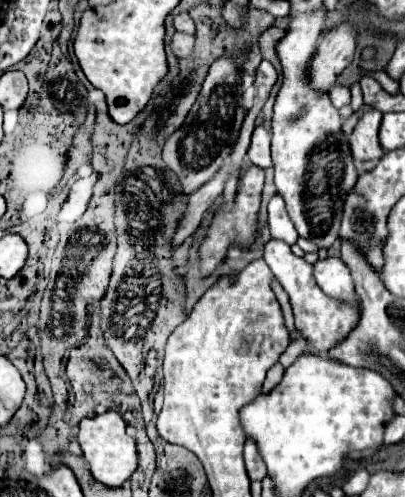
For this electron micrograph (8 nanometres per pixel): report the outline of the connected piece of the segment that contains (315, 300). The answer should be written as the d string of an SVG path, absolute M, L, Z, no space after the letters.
M270 240L264 248L264 260L270 266L272 274L280 280L284 290L290 296L294 320L296 320L296 332L318 352L328 352L340 342L348 338L348 334L358 326L362 312L358 310L358 302L344 302L336 300L332 296L326 296L320 286L314 280L314 266L308 264L306 260L300 260L298 256L292 254L290 244L280 242L280 240Z

